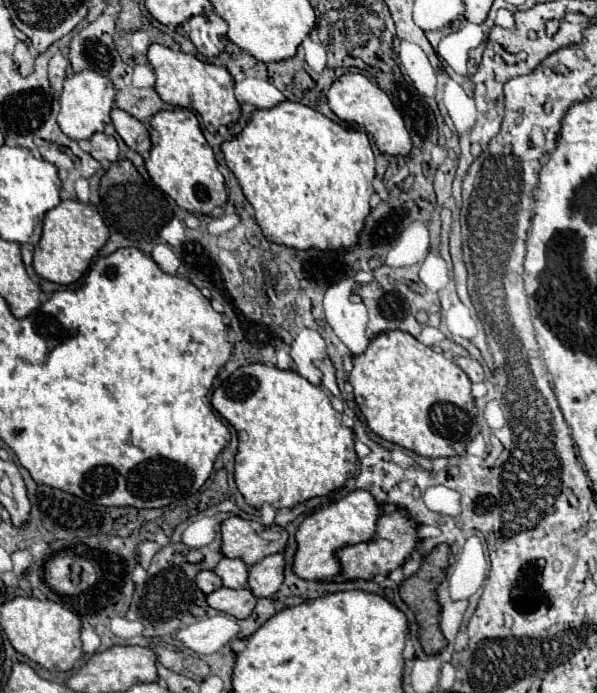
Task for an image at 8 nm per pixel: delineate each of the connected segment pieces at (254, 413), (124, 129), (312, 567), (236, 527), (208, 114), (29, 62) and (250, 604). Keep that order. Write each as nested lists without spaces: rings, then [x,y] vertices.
[[[265,363],[243,365],[233,371],[211,395],[211,405],[235,427],[239,449],[235,455],[235,483],[251,507],[265,503],[275,509],[295,507],[311,497],[327,495],[357,475],[357,453],[353,449],[353,431],[341,423],[341,413],[331,407],[329,397],[319,385],[309,383],[295,371],[283,371]]]
[[[113,109],[111,119],[113,119],[115,131],[121,135],[127,147],[147,159],[149,149],[151,149],[151,139],[149,139],[149,131],[145,129],[145,125],[121,109]]]
[[[353,491],[347,497],[323,507],[321,511],[309,515],[297,529],[297,553],[295,553],[295,573],[301,579],[327,581],[341,573],[341,563],[337,559],[337,549],[349,547],[361,541],[369,541],[375,535],[375,525],[381,509],[369,491]]]
[[[229,517],[221,525],[223,535],[223,555],[225,557],[241,557],[247,565],[255,565],[261,559],[265,559],[271,553],[283,551],[283,541],[269,541],[265,537],[265,531],[277,531],[283,533],[281,527],[263,527],[257,521],[241,519],[241,517]]]
[[[153,43],[149,47],[147,59],[157,77],[155,79],[157,95],[169,105],[195,111],[201,117],[201,121],[209,133],[215,133],[221,125],[229,125],[239,119],[241,105],[235,99],[233,81],[225,67],[203,63],[195,55],[187,55],[183,51],[173,51],[173,49],[157,45],[157,43]]]
[[[17,43],[17,47],[15,47],[15,53],[13,53],[13,61],[15,61],[15,65],[17,65],[17,69],[19,69],[19,73],[23,75],[23,77],[27,77],[31,71],[33,71],[33,55],[29,53],[29,47],[25,45],[25,43]]]
[[[221,587],[219,591],[213,591],[211,595],[207,595],[207,603],[217,611],[229,613],[237,619],[245,619],[253,613],[253,609],[257,605],[257,597],[251,593],[249,587],[245,587],[245,589]]]

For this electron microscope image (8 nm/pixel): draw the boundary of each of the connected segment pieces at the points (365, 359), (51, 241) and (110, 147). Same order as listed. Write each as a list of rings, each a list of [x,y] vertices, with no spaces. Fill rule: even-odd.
[[[385,331],[369,343],[365,353],[353,355],[353,371],[349,375],[349,383],[353,385],[359,411],[367,419],[371,431],[381,439],[397,443],[429,459],[465,455],[465,445],[475,429],[475,399],[471,395],[471,381],[467,375],[463,375],[457,363],[447,359],[443,353],[419,343],[405,331]]]
[[[65,199],[45,215],[43,235],[33,255],[33,267],[47,281],[59,285],[75,283],[87,271],[93,255],[99,253],[99,249],[107,243],[107,239],[109,239],[109,229],[105,227],[93,203]]]
[[[95,133],[89,143],[93,145],[93,151],[91,155],[97,159],[97,161],[117,161],[119,157],[119,147],[117,147],[117,141],[115,137],[109,137],[105,133]]]

